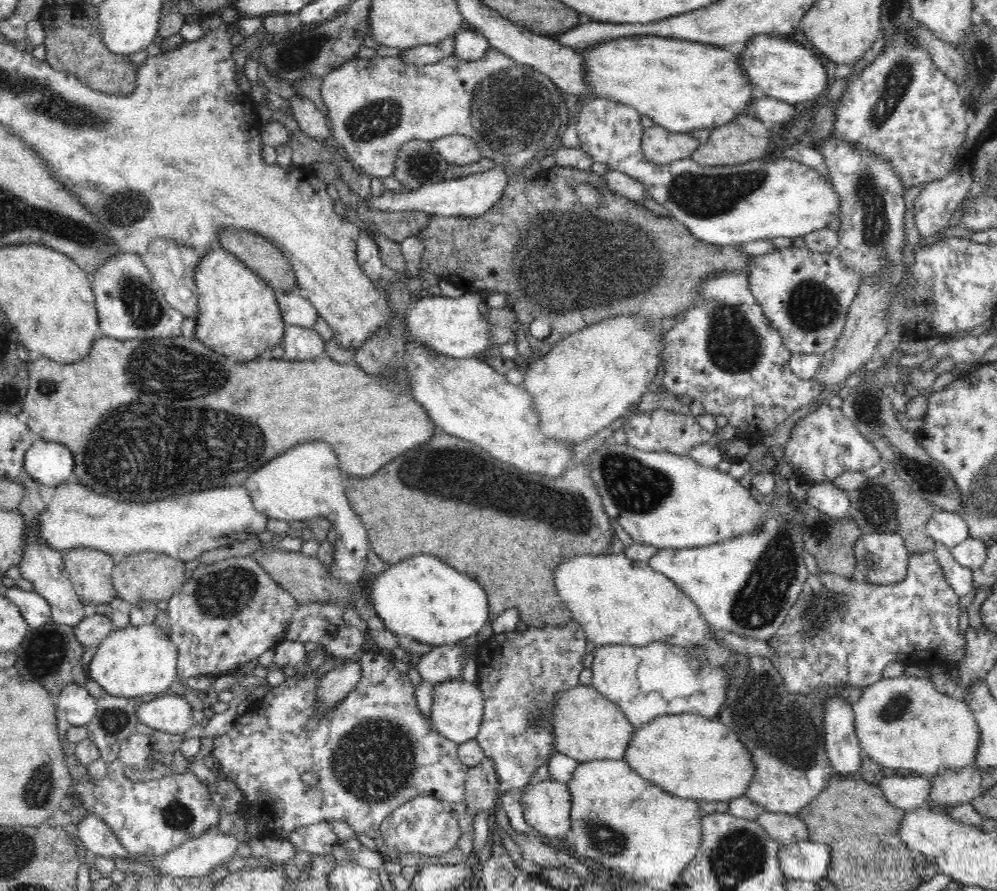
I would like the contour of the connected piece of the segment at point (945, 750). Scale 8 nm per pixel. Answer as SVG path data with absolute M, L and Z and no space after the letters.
M904 674L894 678L882 677L861 691L853 709L860 748L881 767L909 770L911 774L932 779L945 770L959 771L975 764L981 736L972 709L966 701L936 691L928 677L908 677Z

